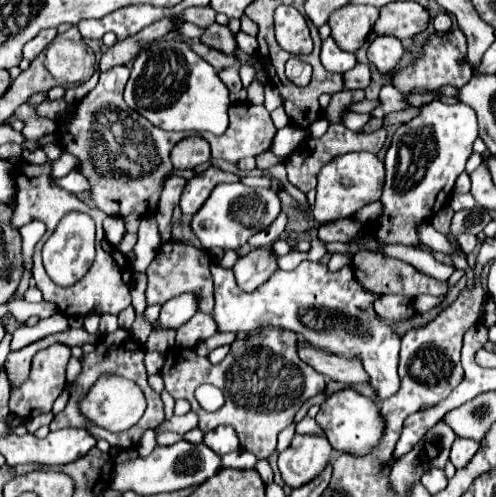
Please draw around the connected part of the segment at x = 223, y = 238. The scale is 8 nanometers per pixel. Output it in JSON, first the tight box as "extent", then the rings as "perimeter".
{"extent":[191,182,281,250],"perimeter":[[[241,182],[235,184],[219,184],[215,192],[207,198],[207,204],[193,216],[191,228],[199,242],[211,250],[211,248],[223,248],[223,250],[239,250],[247,244],[251,236],[265,230],[281,212],[281,202],[277,192],[271,188],[251,188]]]}

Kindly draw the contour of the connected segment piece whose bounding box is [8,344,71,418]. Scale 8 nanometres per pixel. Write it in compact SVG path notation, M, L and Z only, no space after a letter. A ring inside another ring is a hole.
M53 344L45 350L39 350L33 356L33 364L31 364L31 374L27 378L25 384L21 384L19 388L11 389L9 398L9 411L17 414L19 418L33 418L37 414L43 412L51 412L51 406L55 402L55 398L63 392L65 388L65 370L71 358L71 348L65 344Z

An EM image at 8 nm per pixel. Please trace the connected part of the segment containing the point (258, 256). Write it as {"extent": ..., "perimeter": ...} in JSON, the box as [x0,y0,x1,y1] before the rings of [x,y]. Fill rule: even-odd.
{"extent":[233,248,277,292],"perimeter":[[[257,248],[241,256],[233,267],[238,287],[244,292],[253,292],[269,272],[275,272],[277,264],[269,248]]]}

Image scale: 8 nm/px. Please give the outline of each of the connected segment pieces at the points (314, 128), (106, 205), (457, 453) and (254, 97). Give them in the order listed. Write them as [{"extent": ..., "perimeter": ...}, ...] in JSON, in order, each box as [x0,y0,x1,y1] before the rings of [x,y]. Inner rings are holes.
[{"extent":[309,116,329,138],"perimeter":[[[321,116],[315,124],[311,124],[309,136],[311,136],[311,138],[321,138],[321,136],[327,132],[327,128],[329,128],[329,120],[327,120],[325,116]]]},{"extent":[59,66,189,218],"perimeter":[[[115,66],[101,72],[97,86],[73,106],[73,116],[63,124],[59,142],[63,152],[69,152],[79,160],[75,170],[81,172],[91,186],[87,192],[91,206],[107,216],[127,218],[135,212],[139,218],[145,218],[155,216],[165,180],[173,172],[169,158],[173,146],[189,134],[155,128],[149,120],[143,120],[143,116],[127,108],[123,100],[127,78],[127,66]]]},{"extent":[451,440,479,470],"perimeter":[[[455,440],[453,448],[451,448],[451,462],[453,466],[459,470],[465,464],[471,462],[471,458],[475,456],[475,452],[479,450],[479,444],[475,444],[473,440]]]},{"extent":[247,78,265,104],"perimeter":[[[255,78],[255,80],[251,82],[251,86],[247,88],[247,92],[249,92],[249,102],[253,102],[253,104],[263,104],[263,90],[265,90],[265,84]]]}]

